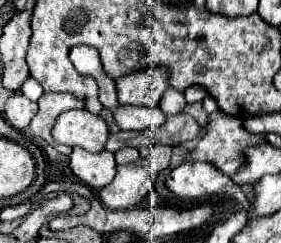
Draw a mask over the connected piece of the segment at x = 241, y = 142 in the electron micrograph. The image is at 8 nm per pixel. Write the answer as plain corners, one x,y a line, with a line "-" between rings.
222,111
208,115
206,135
184,155
184,161
208,161
232,177
244,163
244,149
262,143
262,135
248,133
240,119

